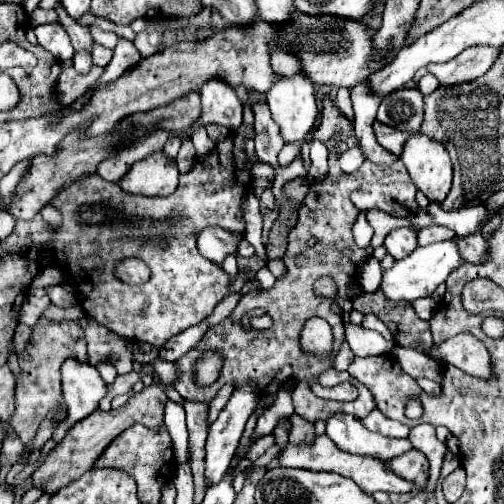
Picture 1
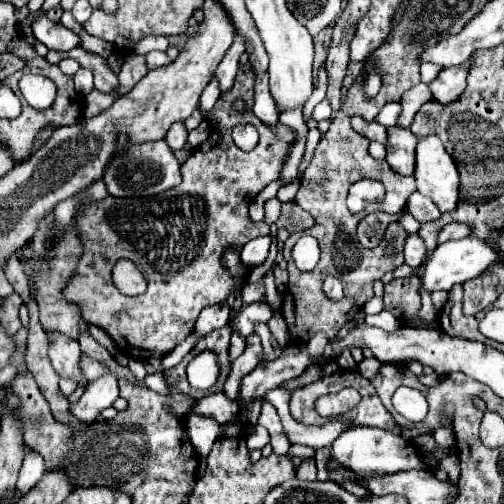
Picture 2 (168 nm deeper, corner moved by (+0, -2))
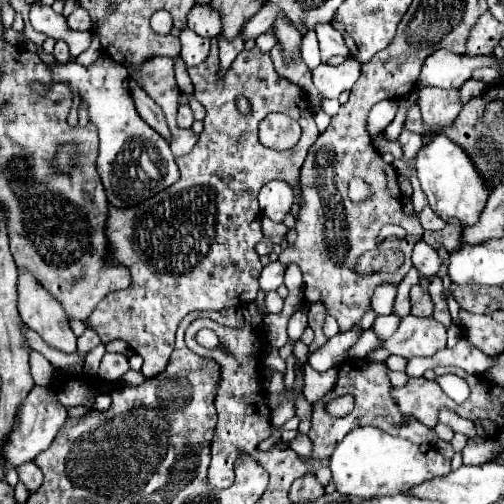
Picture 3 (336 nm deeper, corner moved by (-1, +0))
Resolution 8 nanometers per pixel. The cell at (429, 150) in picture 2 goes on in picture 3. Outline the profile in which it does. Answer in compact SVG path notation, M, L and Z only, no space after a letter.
M437 134L429 146L423 146L419 150L415 166L421 188L427 194L429 206L437 216L441 216L445 222L457 218L463 226L477 224L489 198L489 182L479 174L479 170L473 166L473 160L461 146L457 146L445 134Z

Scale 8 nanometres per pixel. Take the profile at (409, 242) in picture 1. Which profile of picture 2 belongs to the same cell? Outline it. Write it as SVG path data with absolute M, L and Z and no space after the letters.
M408 234L404 240L404 262L412 268L420 266L426 256L426 246L418 234Z

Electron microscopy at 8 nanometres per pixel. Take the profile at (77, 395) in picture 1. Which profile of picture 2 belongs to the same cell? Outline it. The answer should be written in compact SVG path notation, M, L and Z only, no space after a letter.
M48 334L48 340L50 340L50 362L58 372L58 376L72 378L78 382L78 386L86 388L88 380L80 368L82 350L78 346L78 340L66 340L66 336L52 336L52 334Z

